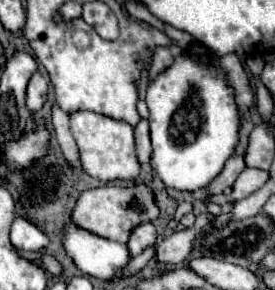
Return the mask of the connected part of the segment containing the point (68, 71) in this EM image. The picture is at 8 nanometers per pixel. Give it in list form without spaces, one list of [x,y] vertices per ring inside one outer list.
[[[53,18],[53,25],[61,27],[57,49],[53,57],[39,57],[38,61],[47,70],[50,82],[55,87],[57,105],[67,113],[89,109],[135,127],[141,121],[135,105],[139,99],[137,83],[141,79],[141,73],[145,71],[145,55],[141,55],[143,43],[147,41],[147,57],[151,57],[153,47],[169,47],[173,45],[173,39],[169,39],[159,29],[143,27],[139,23],[133,23],[135,41],[105,41],[83,19],[56,22]]]

